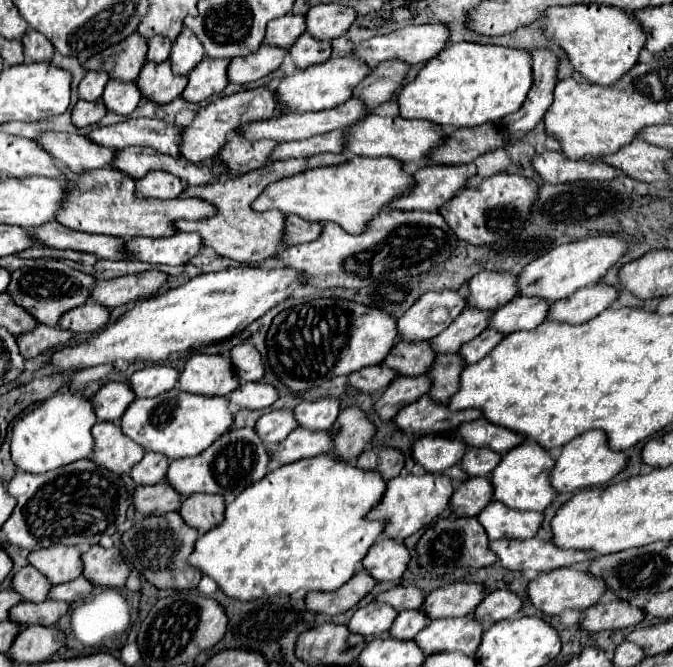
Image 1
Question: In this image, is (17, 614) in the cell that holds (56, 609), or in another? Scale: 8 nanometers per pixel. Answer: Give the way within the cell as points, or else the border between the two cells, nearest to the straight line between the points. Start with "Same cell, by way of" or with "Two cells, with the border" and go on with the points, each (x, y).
Same cell, by way of (37, 614)

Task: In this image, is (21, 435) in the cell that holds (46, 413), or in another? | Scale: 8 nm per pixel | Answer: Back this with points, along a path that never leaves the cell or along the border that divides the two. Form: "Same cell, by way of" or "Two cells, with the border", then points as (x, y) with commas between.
Same cell, by way of (27, 426)

